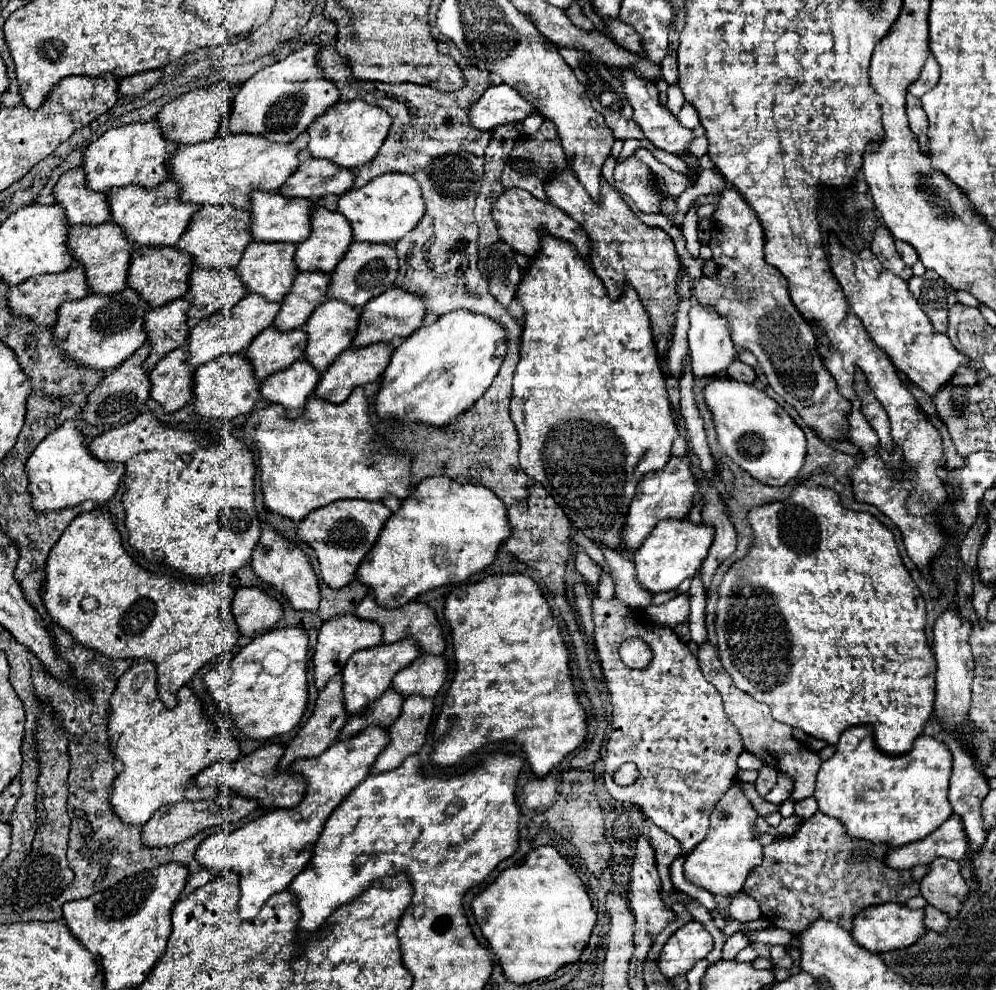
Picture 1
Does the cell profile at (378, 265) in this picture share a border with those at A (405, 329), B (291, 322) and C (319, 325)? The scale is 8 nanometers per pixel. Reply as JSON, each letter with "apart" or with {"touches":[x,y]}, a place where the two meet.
{"A":{"touches":[376,296]},"B":{"touches":[326,287]},"C":{"touches":[343,301]}}

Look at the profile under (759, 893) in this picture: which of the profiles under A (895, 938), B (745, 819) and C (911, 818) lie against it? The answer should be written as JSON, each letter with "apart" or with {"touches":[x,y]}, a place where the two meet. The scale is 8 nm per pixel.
{"A":{"touches":[873,905]},"B":{"touches":[754,868]},"C":{"touches":[848,832]}}

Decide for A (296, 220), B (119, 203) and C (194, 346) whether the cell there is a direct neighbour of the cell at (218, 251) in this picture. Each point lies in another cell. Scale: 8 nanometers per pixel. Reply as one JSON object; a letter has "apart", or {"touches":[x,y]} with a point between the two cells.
{"A":{"touches":[250,225]},"B":{"touches":[185,227]},"C":"apart"}

